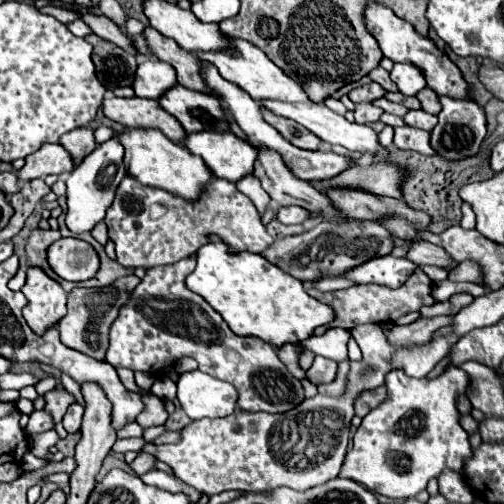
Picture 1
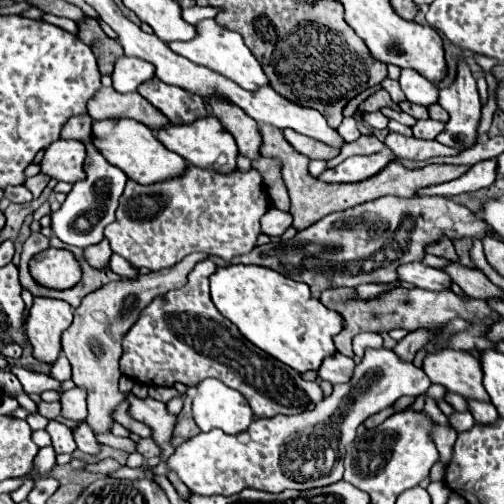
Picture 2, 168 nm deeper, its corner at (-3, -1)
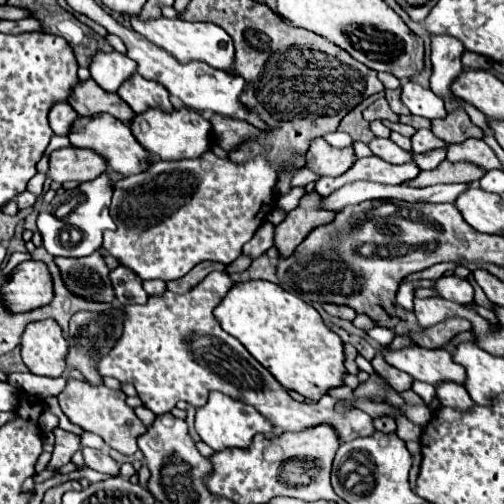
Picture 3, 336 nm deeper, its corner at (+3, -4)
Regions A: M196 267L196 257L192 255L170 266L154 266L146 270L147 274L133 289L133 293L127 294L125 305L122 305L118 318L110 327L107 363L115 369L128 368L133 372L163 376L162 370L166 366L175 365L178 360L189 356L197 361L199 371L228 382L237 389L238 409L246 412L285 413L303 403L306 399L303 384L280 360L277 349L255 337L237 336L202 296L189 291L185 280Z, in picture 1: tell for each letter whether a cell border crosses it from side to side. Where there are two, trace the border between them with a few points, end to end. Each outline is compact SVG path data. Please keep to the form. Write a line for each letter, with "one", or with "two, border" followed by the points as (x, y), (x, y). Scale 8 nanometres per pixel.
A: one

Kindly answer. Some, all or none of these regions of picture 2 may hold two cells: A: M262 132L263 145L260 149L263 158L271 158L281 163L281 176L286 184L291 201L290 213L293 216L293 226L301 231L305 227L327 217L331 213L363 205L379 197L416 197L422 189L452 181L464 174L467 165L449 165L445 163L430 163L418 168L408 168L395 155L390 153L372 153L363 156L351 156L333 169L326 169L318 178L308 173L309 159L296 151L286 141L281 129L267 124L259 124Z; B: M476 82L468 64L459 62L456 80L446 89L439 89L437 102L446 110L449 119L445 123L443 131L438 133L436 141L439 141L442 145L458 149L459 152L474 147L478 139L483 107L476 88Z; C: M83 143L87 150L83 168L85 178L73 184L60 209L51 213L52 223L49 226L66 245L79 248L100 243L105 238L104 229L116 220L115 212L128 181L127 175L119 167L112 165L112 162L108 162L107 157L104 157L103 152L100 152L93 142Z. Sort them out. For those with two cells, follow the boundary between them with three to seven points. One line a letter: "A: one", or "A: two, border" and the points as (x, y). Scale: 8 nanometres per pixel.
A: two, border (397, 159), (390, 160), (371, 176), (353, 182), (325, 182), (317, 178)
B: one
C: one

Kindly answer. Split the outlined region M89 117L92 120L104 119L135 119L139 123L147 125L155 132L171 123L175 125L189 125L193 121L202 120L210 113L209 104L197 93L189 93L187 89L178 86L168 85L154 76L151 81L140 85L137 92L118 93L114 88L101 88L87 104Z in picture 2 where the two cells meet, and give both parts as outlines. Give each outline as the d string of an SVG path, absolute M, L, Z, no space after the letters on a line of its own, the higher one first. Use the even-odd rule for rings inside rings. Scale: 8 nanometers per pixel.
M155 76L140 85L137 93L148 99L153 107L160 109L175 125L189 125L208 117L210 113L209 104L203 97L189 93L187 89L168 85Z
M101 88L87 104L92 120L135 119L155 132L171 125L168 117L152 106L140 93L118 93L114 88Z

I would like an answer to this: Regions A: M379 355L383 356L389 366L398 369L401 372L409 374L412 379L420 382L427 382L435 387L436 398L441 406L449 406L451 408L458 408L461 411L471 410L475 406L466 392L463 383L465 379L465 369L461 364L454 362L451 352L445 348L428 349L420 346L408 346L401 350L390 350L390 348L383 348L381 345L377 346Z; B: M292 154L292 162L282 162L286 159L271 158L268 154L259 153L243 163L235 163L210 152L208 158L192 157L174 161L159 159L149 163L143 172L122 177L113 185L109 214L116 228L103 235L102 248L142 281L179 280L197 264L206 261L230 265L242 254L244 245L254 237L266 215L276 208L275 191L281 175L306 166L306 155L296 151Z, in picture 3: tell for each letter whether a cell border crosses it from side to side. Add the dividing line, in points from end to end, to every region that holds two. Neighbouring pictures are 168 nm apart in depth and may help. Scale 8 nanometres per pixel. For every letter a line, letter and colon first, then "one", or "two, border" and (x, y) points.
A: two, border (462, 384), (455, 381), (440, 381), (435, 387)
B: one

